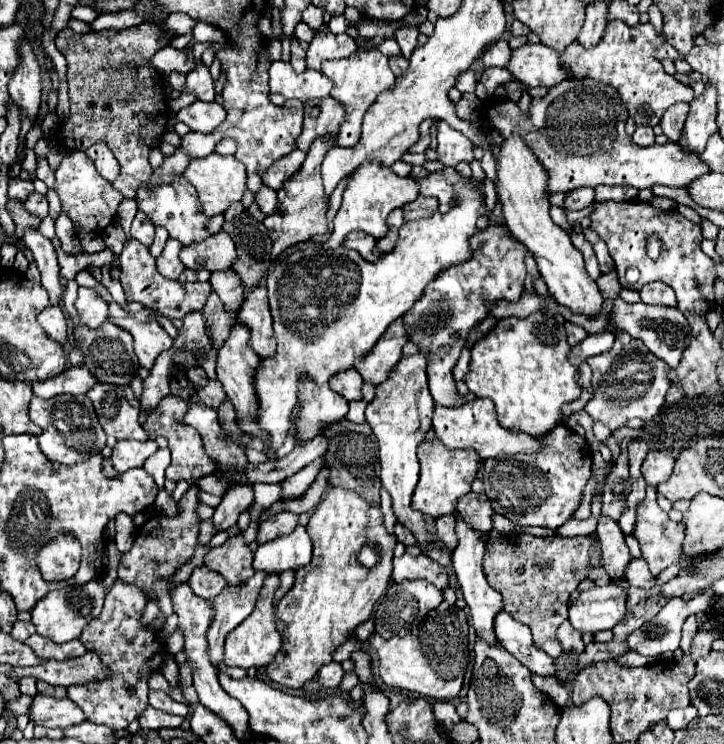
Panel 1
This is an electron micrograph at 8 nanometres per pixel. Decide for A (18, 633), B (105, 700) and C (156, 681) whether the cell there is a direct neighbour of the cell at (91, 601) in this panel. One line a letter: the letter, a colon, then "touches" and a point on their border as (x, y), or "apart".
A: touches (34, 625)
B: touches (95, 617)
C: apart

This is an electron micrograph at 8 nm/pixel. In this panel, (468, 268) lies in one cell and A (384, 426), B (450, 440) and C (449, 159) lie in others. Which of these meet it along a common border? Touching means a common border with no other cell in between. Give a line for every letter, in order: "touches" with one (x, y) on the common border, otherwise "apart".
A: touches (426, 376)
B: touches (450, 406)
C: apart

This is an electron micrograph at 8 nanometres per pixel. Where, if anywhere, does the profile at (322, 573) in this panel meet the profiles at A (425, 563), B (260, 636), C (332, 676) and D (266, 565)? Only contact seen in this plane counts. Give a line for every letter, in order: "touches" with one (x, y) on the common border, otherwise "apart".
A: touches (392, 568)
B: touches (275, 654)
C: touches (322, 665)
D: touches (312, 550)

